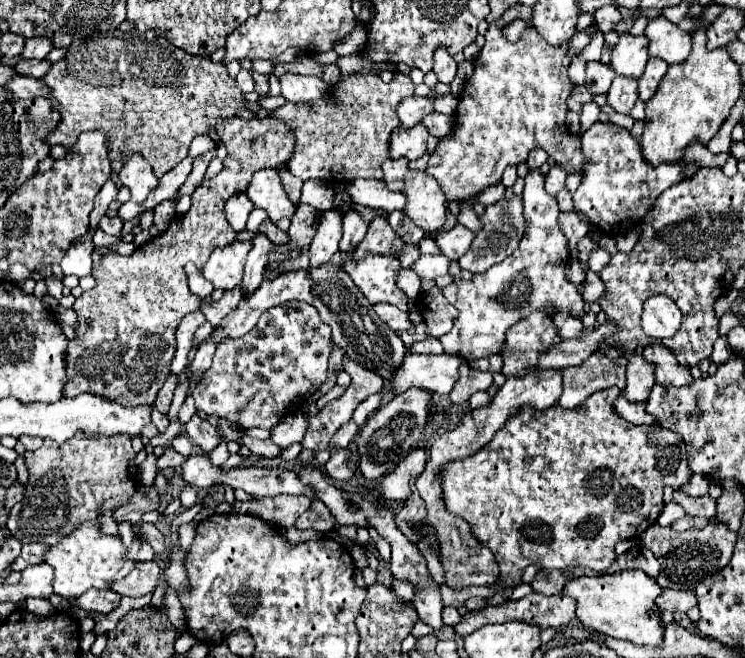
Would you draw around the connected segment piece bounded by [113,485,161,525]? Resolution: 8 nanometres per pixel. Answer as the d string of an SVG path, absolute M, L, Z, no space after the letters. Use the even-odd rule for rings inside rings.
M151 485L151 487L143 487L139 489L125 507L119 507L115 511L115 521L131 521L133 525L141 521L141 517L147 513L147 511L155 511L159 509L161 505L161 495L159 491Z

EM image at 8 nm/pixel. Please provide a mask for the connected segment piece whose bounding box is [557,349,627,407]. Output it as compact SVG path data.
M601 349L595 351L583 365L563 369L563 393L557 403L561 407L575 407L595 391L607 387L625 389L625 367L627 359L623 355L609 359Z

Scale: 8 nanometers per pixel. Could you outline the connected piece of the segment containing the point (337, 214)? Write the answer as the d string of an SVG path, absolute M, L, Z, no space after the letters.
M327 209L321 215L319 227L317 227L317 235L311 241L309 253L311 253L311 261L309 267L319 267L323 263L327 263L331 259L331 255L339 249L339 241L341 241L341 211L339 209Z

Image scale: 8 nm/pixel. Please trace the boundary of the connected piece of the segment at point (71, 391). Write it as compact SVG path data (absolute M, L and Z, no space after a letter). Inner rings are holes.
M233 117L233 119L227 119L225 123L217 125L217 135L221 137L221 143L227 147L227 159L223 161L223 169L217 173L217 177L205 179L205 181L195 189L195 215L189 215L189 213L187 213L187 215L183 215L183 217L175 217L173 223L167 227L167 231L165 231L163 235L153 237L153 239L147 241L145 245L137 247L133 255L123 257L123 255L119 255L119 253L105 253L105 255L101 255L101 263L93 267L91 275L95 277L97 285L95 285L93 289L89 289L89 291L83 291L81 297L77 297L77 301L75 301L75 305L73 305L73 309L75 309L77 315L79 315L79 327L75 329L75 331L77 331L77 339L67 347L67 357L65 357L65 361L67 361L67 377L69 377L69 381L67 381L67 385L65 385L65 391L63 391L65 397L75 397L75 395L79 395L79 393L95 393L95 395L107 397L107 399L111 399L111 401L117 401L117 403L121 403L121 405L125 405L125 407L151 405L151 403L155 401L159 389L163 387L163 383L169 379L169 365L171 365L171 359L173 359L173 355L175 355L175 351L177 351L177 347L175 347L175 329L177 329L179 321L183 319L183 315L187 315L187 313L199 309L199 303L201 303L201 299L199 299L197 295L193 295L193 293L189 291L189 285L187 285L187 275L185 275L185 263L187 263L187 259L193 259L193 263L195 263L199 269L202 269L209 259L211 251L215 251L217 247L225 247L225 245L229 245L229 243L235 241L235 235L237 235L237 233L229 227L229 223L227 223L227 219L225 219L225 215L223 215L223 203L225 203L229 197L233 197L233 195L237 195L237 193L243 193L245 187L249 187L249 179L251 179L259 169L277 167L279 163L287 163L287 161L293 157L293 147L295 147L295 135L293 135L293 131L289 131L289 127L285 127L283 119L277 119L277 117L263 117L263 119L251 119L251 121ZM77 351L89 353L91 359L93 359L95 363L99 363L99 365L95 365L97 369L93 369L93 371L99 371L99 373L91 375L91 371L87 371L89 375L85 375L85 373L83 373L85 367L83 367L83 369L79 369L79 367L75 369L75 363L77 363L79 357L81 357Z

